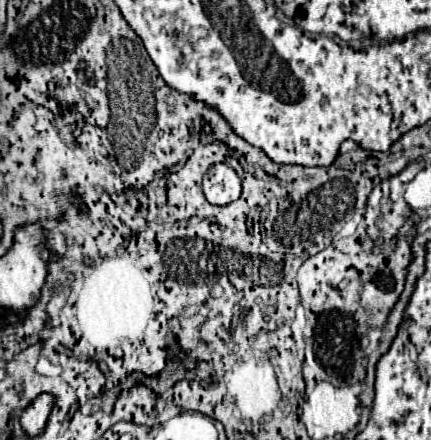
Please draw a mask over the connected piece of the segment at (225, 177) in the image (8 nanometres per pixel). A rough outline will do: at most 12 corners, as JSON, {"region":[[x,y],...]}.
{"region":[[226,164],[204,174],[204,194],[214,206],[240,198],[238,174]]}

